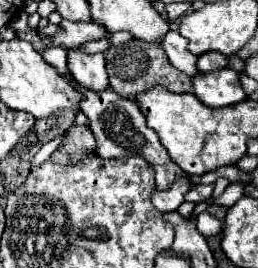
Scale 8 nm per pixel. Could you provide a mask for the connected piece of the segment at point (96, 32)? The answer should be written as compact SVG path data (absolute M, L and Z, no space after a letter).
M62 19L60 25L62 25L62 31L52 37L54 45L60 45L60 47L76 47L76 45L82 45L82 43L88 43L88 41L106 39L110 35L106 31L106 27L102 27L94 21L74 23L74 21Z

